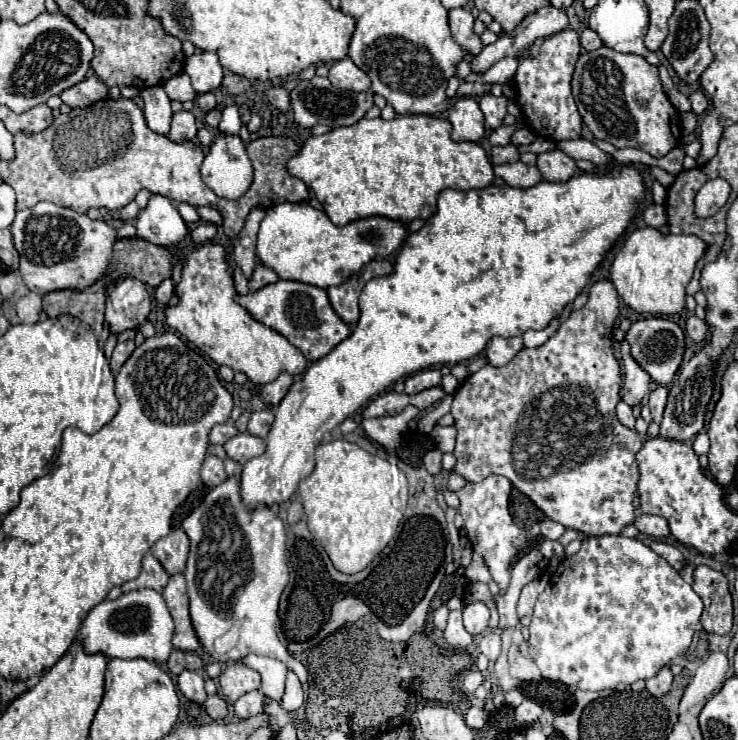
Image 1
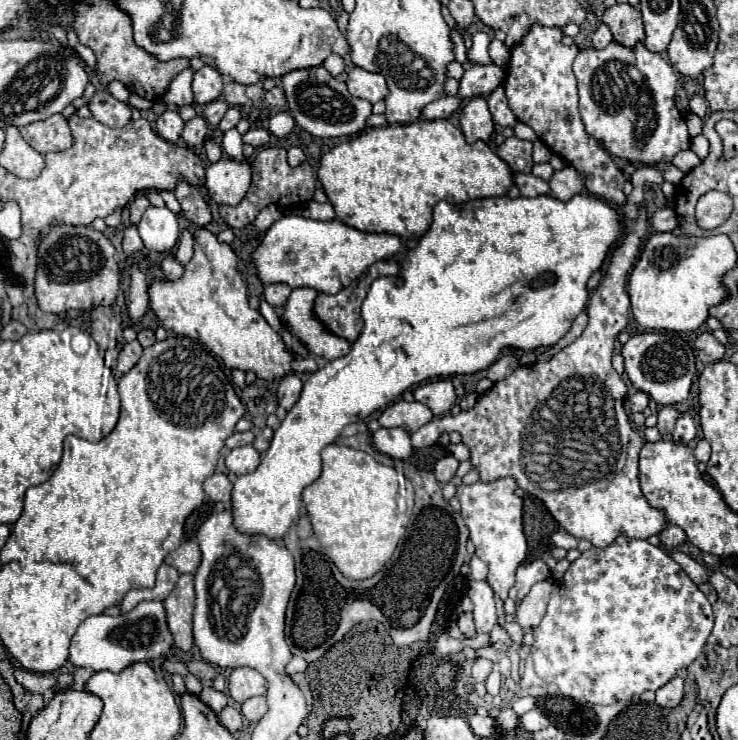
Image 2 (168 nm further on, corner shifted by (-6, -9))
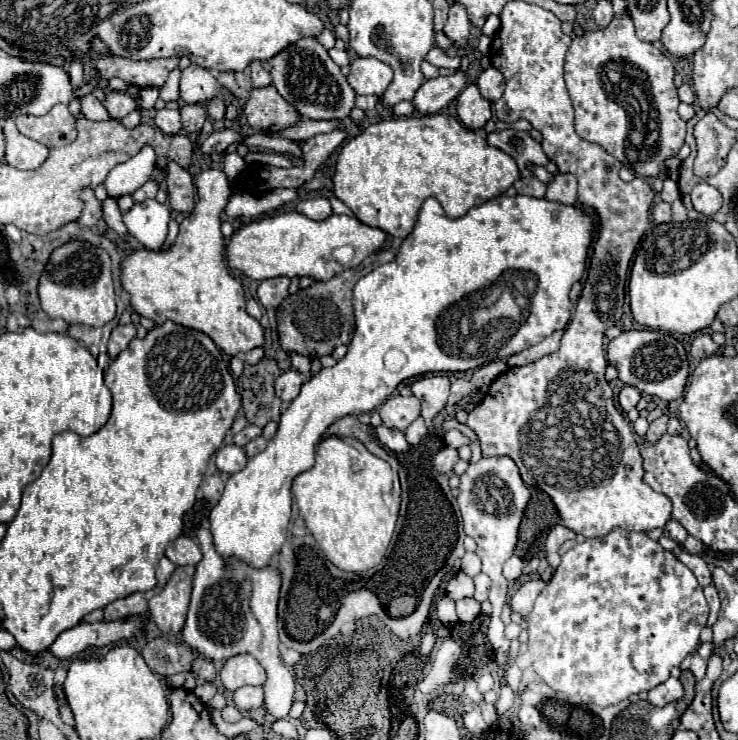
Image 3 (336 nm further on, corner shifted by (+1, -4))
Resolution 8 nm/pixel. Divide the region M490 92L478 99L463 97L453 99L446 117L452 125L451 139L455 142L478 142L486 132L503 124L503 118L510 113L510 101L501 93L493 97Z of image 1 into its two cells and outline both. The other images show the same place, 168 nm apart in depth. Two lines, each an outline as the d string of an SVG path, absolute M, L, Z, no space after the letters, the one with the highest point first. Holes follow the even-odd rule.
M490 92L487 95L479 97L478 104L484 116L484 126L486 132L491 132L503 124L503 118L510 113L507 105L510 101L501 93L497 94L498 97L493 97L495 93Z
M456 97L446 117L452 125L451 139L455 142L478 142L486 134L485 119L476 98Z

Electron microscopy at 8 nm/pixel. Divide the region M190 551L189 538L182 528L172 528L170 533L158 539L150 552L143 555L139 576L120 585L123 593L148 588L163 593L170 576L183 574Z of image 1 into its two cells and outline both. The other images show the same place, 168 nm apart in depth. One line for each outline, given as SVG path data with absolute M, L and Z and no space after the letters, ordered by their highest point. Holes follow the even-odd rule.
M172 528L170 533L158 539L150 550L169 576L185 572L189 551L189 538L182 528Z
M147 552L143 555L139 576L120 585L120 589L123 590L123 593L130 593L136 589L148 588L162 594L169 578L169 574L165 572L159 561L153 557L151 552Z

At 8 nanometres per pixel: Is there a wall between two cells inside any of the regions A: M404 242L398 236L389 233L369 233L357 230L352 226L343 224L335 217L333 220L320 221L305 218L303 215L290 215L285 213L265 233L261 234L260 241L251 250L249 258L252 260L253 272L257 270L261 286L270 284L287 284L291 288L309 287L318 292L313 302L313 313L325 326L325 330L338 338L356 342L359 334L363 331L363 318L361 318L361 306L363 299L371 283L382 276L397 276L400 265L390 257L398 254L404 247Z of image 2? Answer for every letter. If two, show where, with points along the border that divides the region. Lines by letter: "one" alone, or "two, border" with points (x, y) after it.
A: two, border (390, 258), (374, 261), (350, 284), (347, 284), (334, 294), (318, 293)

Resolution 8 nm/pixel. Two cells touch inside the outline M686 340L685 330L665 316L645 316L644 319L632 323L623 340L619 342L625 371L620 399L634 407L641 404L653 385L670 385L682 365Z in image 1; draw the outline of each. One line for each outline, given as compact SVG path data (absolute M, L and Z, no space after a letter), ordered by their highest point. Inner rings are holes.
M645 316L631 324L624 339L631 346L631 355L635 361L651 375L653 385L670 385L679 366L682 365L687 337L685 330L665 316Z
M627 339L621 340L620 351L623 359L624 380L622 380L622 389L620 390L620 399L627 405L634 407L640 405L644 397L650 393L653 388L651 375L635 361L631 355L631 346Z

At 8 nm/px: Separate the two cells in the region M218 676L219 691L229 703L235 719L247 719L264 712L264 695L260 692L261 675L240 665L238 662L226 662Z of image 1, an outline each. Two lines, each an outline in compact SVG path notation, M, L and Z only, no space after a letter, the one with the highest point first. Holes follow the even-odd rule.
M226 662L220 674L217 679L219 691L229 705L245 693L260 690L262 684L261 675L257 671L238 662Z
M255 690L239 697L235 703L230 705L230 709L232 711L232 715L233 709L235 709L235 716L233 716L235 719L243 720L263 713L264 706L264 695L262 695L260 690Z

